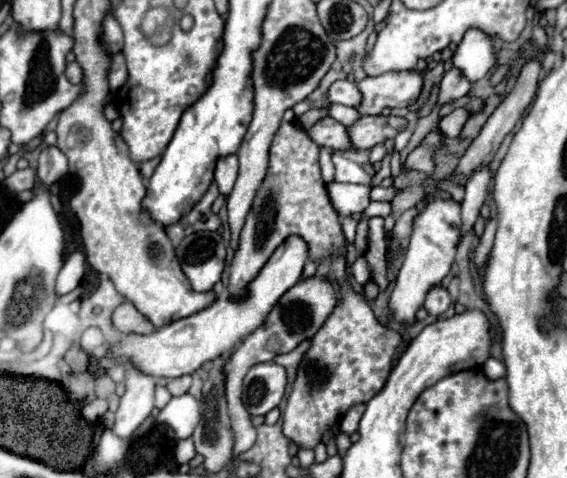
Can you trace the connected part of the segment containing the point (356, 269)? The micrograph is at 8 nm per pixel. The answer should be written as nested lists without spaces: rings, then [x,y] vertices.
[[[361,254],[352,265],[352,275],[360,285],[366,285],[370,281],[372,275],[364,254]]]

